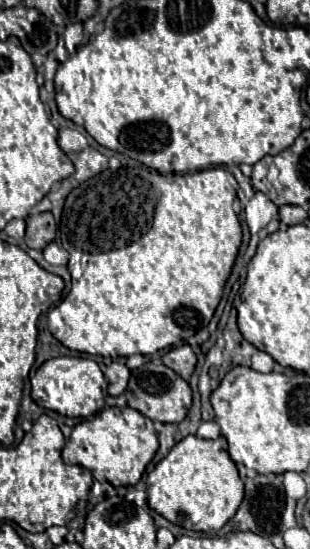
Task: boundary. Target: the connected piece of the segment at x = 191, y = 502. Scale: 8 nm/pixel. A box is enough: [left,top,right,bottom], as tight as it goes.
[147,435,243,531]

